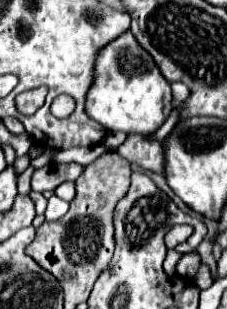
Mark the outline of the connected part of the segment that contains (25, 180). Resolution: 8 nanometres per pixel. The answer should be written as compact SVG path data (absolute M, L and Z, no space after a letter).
M27 167L21 175L19 175L19 179L17 179L17 189L19 189L19 193L23 193L23 195L29 195L31 193L31 173L33 173L35 169L33 167Z

